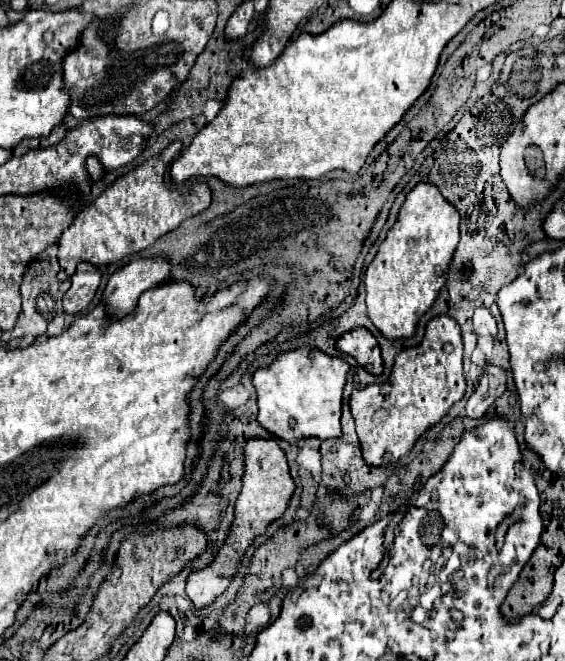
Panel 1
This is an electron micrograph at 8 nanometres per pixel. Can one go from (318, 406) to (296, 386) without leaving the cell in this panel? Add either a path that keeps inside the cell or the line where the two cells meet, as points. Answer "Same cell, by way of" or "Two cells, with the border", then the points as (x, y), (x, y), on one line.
Same cell, by way of (313, 389)

